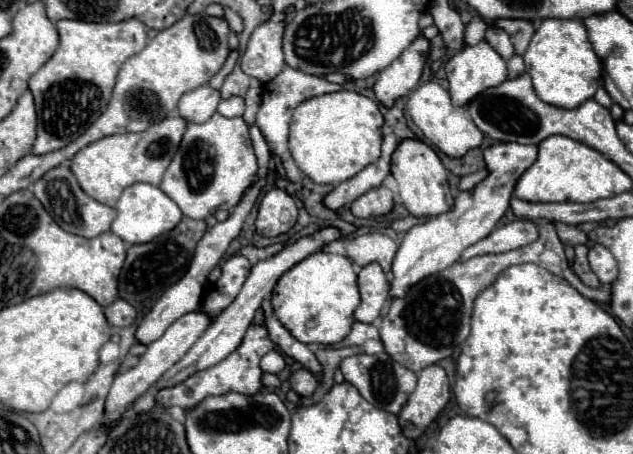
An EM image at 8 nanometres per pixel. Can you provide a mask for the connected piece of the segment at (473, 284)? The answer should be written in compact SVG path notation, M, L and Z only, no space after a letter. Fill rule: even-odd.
M545 221L541 225L541 233L539 239L531 245L507 251L507 253L499 253L499 255L479 255L473 257L469 261L457 261L451 267L447 267L445 271L439 271L437 275L429 275L425 277L421 283L415 283L413 287L409 287L407 295L397 299L391 299L389 311L381 321L381 341L385 345L385 351L403 367L411 369L411 371L421 371L445 357L449 357L469 335L469 321L473 315L473 303L477 299L477 295L481 295L481 291L485 291L485 287L493 285L493 281L497 279L497 275L501 271L505 271L511 265L519 265L519 263L535 263L549 271L553 271L555 275L567 279L581 295L591 297L595 301L601 303L609 303L611 293L607 289L591 289L587 285L583 285L583 281L577 277L577 273L571 269L571 265L565 259L565 251L563 251L563 243L559 241L557 233L555 233L555 225ZM545 251L551 251L553 257L548 260L541 257Z

